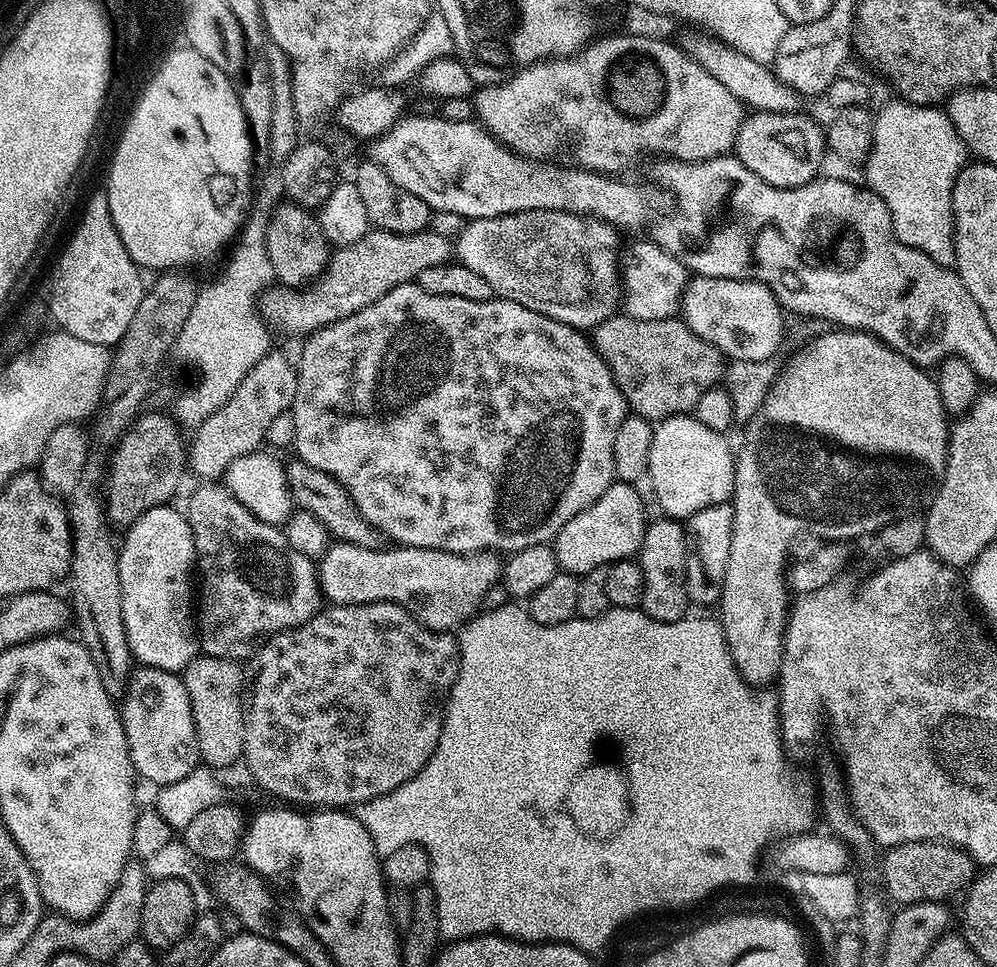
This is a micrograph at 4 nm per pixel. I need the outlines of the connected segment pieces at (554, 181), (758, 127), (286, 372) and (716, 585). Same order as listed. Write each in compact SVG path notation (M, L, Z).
M405 115L391 130L383 132L381 136L377 136L375 140L371 141L371 159L375 160L378 166L382 166L382 170L386 170L386 174L390 174L390 178L399 188L406 190L410 194L414 194L418 198L422 198L422 202L426 202L429 208L438 212L458 214L464 217L465 221L494 218L495 216L505 216L506 214L514 214L515 212L529 212L530 210L558 210L559 212L573 212L579 216L593 216L599 220L605 220L607 224L613 224L617 230L625 230L624 228L645 227L644 229L647 229L657 219L660 210L658 210L658 196L655 187L652 187L652 189L647 188L644 184L627 184L624 178L617 178L615 175L602 172L587 172L584 168L577 168L575 166L559 168L556 162L525 160L523 156L518 155L511 148L495 140L479 123L473 122L471 119L469 120L443 120L440 116Z
M803 111L798 112L757 112L745 115L740 129L736 135L734 145L734 155L736 159L746 166L746 170L754 170L762 182L766 182L775 188L797 188L803 184L809 184L810 181L817 179L820 163L826 156L826 132L823 127L820 128L811 120L804 116Z
M276 351L267 352L262 362L258 362L258 366L254 366L254 370L242 378L238 390L234 390L229 400L194 430L186 450L186 464L191 475L193 472L201 476L199 479L204 482L219 481L234 458L261 451L270 422L274 422L278 414L291 409L296 393L296 364Z
M731 503L706 506L706 510L698 510L693 516L687 517L684 524L688 557L686 558L686 590L688 599L693 605L719 605L722 594L722 582L726 578L726 562L730 562L730 542L732 541L732 527L734 526L734 510Z

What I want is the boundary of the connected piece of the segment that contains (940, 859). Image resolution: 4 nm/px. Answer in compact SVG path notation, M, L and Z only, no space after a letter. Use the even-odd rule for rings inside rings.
M939 840L895 844L883 854L885 856L882 888L889 897L892 895L900 906L931 900L947 901L947 896L960 891L963 893L978 872L976 861L963 848L955 848L953 844L945 844Z

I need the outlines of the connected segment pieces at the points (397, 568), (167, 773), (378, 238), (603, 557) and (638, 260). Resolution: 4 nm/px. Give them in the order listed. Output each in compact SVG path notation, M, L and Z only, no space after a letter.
M336 542L319 557L318 575L323 599L333 605L373 604L379 600L400 604L420 624L435 632L447 632L459 629L477 615L484 595L501 579L502 560L495 552L467 552L463 556L446 550L403 546L366 550Z
M137 667L128 678L128 688L123 694L119 709L120 720L126 730L132 766L139 779L141 776L142 779L149 780L152 786L178 782L178 778L186 778L186 774L190 774L190 770L194 770L201 763L198 738L194 730L194 714L190 710L190 694L186 694L186 686L177 673Z
M369 230L362 238L358 238L358 242L337 247L329 255L328 265L311 284L300 287L269 286L265 288L263 294L260 295L258 305L260 315L268 323L269 329L275 330L277 333L280 331L285 332L288 336L307 338L327 324L333 324L362 310L362 306L370 306L370 302L378 302L378 298L382 298L382 294L394 290L394 286L415 282L418 274L422 274L422 270L426 270L430 266L442 266L449 263L453 256L453 241L449 237L434 234L430 230L414 234L394 234L393 232Z
M613 482L582 514L574 514L554 541L556 549L556 563L565 573L577 578L586 575L595 568L604 568L609 564L616 564L620 560L627 560L639 553L644 541L644 500L636 493L637 489L631 484Z
M650 238L636 240L622 252L622 308L639 320L666 320L680 312L680 299L688 285L687 266Z

